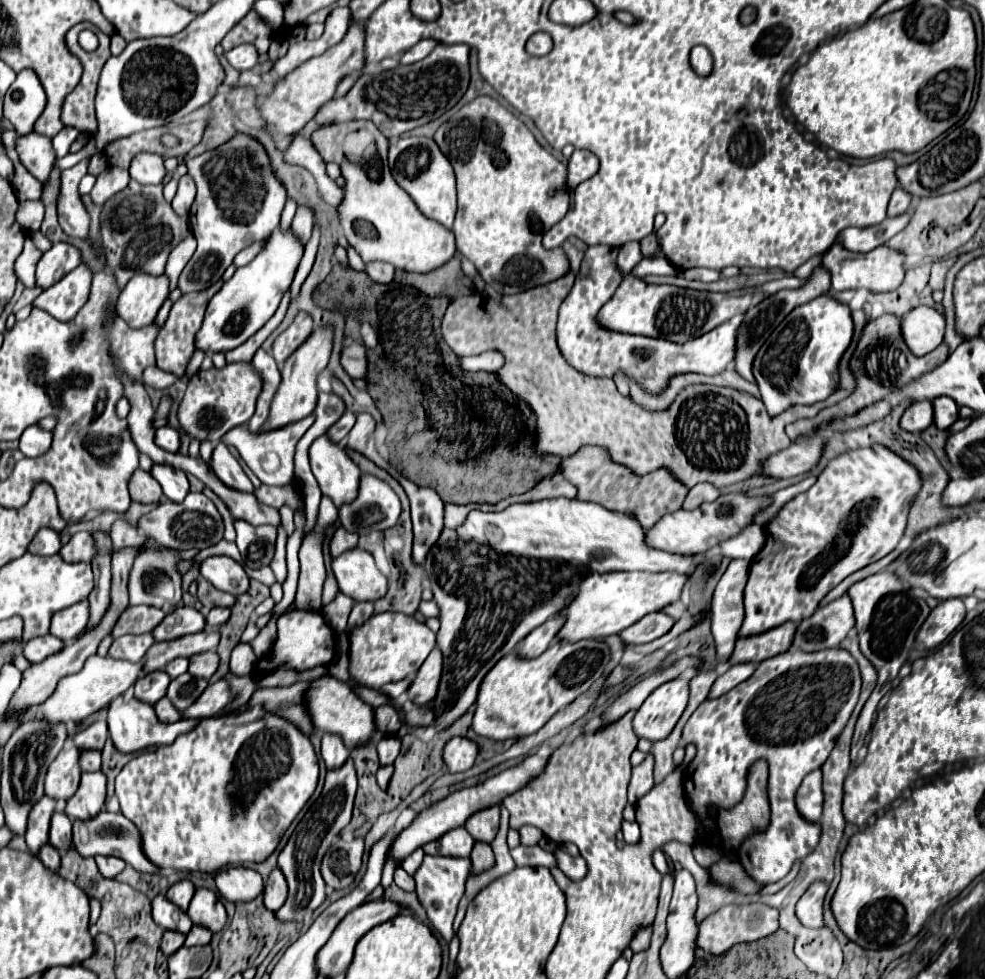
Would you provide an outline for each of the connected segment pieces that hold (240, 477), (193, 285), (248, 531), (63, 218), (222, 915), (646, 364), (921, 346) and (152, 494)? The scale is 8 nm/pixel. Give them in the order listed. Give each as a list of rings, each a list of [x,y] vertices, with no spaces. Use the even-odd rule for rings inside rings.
[[[221,441],[217,443],[215,451],[213,451],[213,459],[211,459],[211,469],[215,475],[219,475],[219,479],[237,491],[245,491],[245,493],[253,493],[253,483],[249,481],[249,477],[245,475],[243,467],[239,465],[239,461],[229,453],[227,445]]]
[[[237,135],[225,145],[187,161],[189,175],[197,185],[195,219],[191,231],[197,239],[197,251],[179,275],[179,291],[203,291],[219,281],[233,257],[247,245],[267,239],[279,225],[285,207],[285,187],[275,179],[265,149],[249,135]]]
[[[235,521],[237,547],[243,557],[243,565],[249,569],[261,569],[271,563],[275,551],[277,529],[271,525],[253,527],[245,521]]]
[[[89,159],[81,161],[73,169],[63,171],[63,183],[59,193],[59,225],[69,237],[91,241],[89,237],[89,215],[77,193],[77,185],[83,175],[87,175]]]
[[[205,887],[195,889],[195,897],[191,899],[187,915],[195,925],[205,925],[213,933],[221,931],[227,923],[227,913],[221,899],[217,897],[215,891]]]
[[[595,245],[585,251],[581,271],[577,281],[561,305],[559,321],[557,321],[557,337],[559,351],[567,359],[567,363],[589,375],[589,377],[609,377],[623,371],[629,381],[641,385],[643,391],[651,395],[659,395],[667,389],[669,379],[681,373],[701,373],[701,375],[719,375],[727,369],[727,365],[735,357],[735,333],[743,321],[743,315],[731,317],[709,333],[695,337],[685,343],[671,343],[663,339],[645,339],[641,335],[623,335],[611,333],[595,325],[595,313],[613,297],[615,289],[621,283],[621,275],[617,271],[617,251],[613,247]]]
[[[919,305],[901,317],[901,329],[907,347],[919,357],[931,353],[935,347],[941,345],[945,319],[937,309]]]
[[[137,469],[129,481],[129,495],[139,503],[157,503],[163,495],[161,485],[143,469]]]

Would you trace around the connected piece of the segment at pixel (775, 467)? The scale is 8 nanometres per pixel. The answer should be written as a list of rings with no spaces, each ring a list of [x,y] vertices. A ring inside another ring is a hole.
[[[799,441],[799,443],[791,443],[787,449],[779,451],[775,457],[765,461],[763,467],[763,475],[773,475],[779,479],[787,479],[787,477],[797,477],[803,473],[809,473],[821,453],[823,453],[823,445],[827,441]]]

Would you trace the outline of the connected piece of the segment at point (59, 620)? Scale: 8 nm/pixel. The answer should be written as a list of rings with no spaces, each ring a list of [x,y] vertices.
[[[81,601],[55,613],[55,617],[51,619],[49,633],[61,637],[63,643],[71,643],[85,629],[87,621],[89,621],[89,607],[87,601]]]

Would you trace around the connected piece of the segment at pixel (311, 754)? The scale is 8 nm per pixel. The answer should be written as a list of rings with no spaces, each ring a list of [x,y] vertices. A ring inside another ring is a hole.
[[[251,707],[251,709],[245,709],[243,713],[207,717],[203,721],[199,721],[195,725],[195,729],[191,729],[189,733],[181,733],[171,745],[163,745],[163,747],[157,747],[153,751],[145,751],[141,755],[133,757],[121,769],[121,773],[115,777],[115,793],[121,803],[121,813],[129,821],[133,821],[137,825],[137,829],[141,831],[143,851],[153,865],[157,865],[161,869],[175,867],[181,871],[213,873],[213,871],[219,871],[221,867],[229,867],[229,865],[235,867],[235,865],[265,861],[279,845],[281,835],[287,831],[291,821],[297,817],[297,813],[303,809],[307,799],[313,795],[313,791],[317,787],[317,779],[319,779],[319,761],[317,761],[317,755],[315,755],[315,749],[313,749],[309,737],[303,735],[291,721],[287,721],[279,715],[273,715],[273,713],[265,711],[263,707]]]

